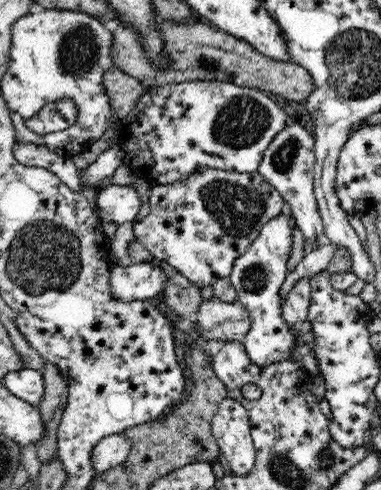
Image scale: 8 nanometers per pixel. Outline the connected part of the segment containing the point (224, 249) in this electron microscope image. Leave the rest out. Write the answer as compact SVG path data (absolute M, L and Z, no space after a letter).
M210 167L197 168L182 181L152 187L150 212L134 224L134 237L152 253L153 258L177 269L192 285L200 288L213 286L216 281L229 277L234 261L242 257L258 237L262 226L281 214L286 205L284 202L280 192L266 183L257 171L240 173Z

